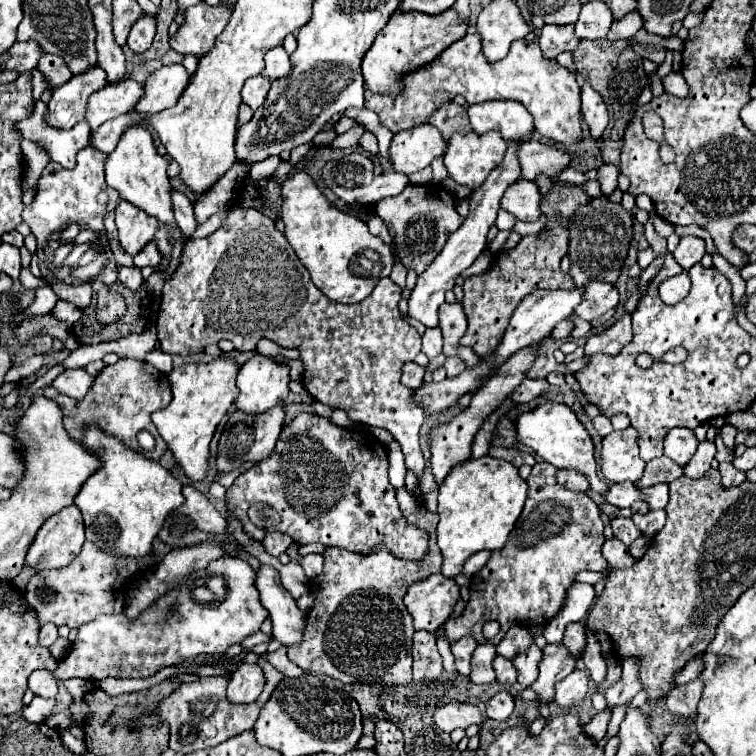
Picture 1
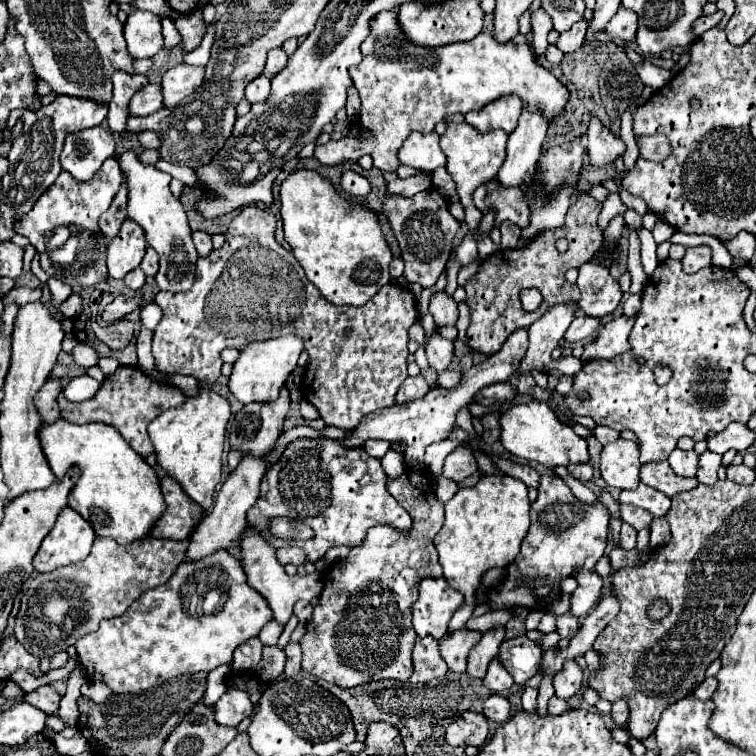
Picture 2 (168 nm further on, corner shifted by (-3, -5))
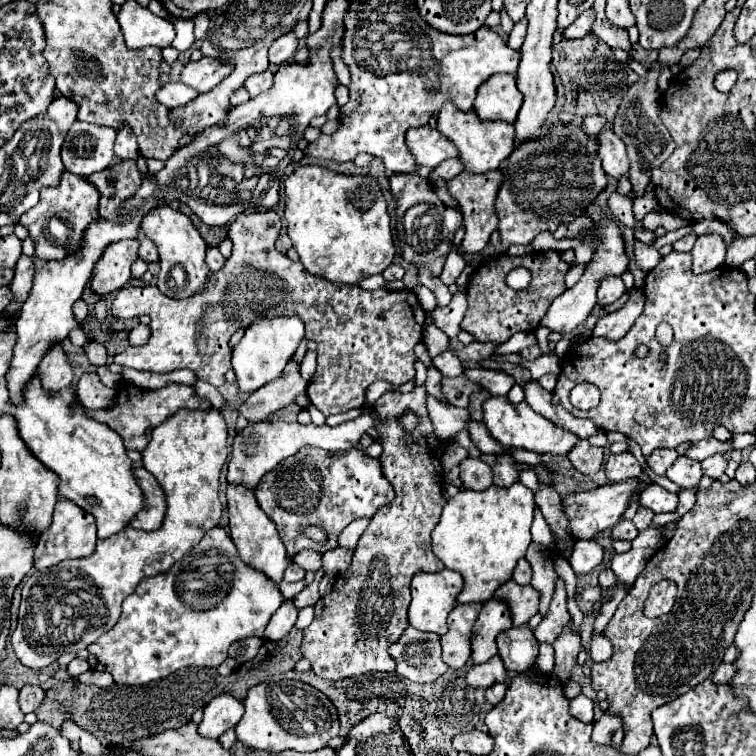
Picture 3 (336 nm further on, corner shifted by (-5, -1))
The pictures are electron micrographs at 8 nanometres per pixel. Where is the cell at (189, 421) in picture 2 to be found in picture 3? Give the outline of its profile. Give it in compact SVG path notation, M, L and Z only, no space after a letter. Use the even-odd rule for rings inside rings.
M178 409L174 415L170 415L164 423L152 429L152 439L148 447L142 451L144 467L160 481L166 497L168 497L168 509L166 517L160 529L144 533L138 529L124 529L124 533L118 533L116 537L98 539L96 551L90 557L84 559L66 559L60 565L48 567L44 571L34 571L24 589L22 589L22 603L20 603L20 617L18 627L10 635L12 647L16 657L32 669L44 669L52 665L60 655L64 653L76 653L80 649L86 649L92 641L96 641L102 633L112 629L116 625L122 601L134 593L138 583L150 575L168 573L176 561L180 561L184 555L190 553L192 547L200 543L200 539L206 535L208 529L216 527L220 521L222 505L218 501L218 487L220 487L220 469L228 457L226 449L228 441L228 427L224 421L224 415L220 409ZM52 607L62 607L62 621L58 627L52 627Z

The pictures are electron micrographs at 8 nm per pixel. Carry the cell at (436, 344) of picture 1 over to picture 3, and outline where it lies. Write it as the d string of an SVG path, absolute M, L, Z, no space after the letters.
M446 349L444 353L436 355L436 357L432 359L432 363L434 363L434 367L436 367L444 377L458 377L458 375L462 375L462 371L464 371L460 359L454 355L452 349Z

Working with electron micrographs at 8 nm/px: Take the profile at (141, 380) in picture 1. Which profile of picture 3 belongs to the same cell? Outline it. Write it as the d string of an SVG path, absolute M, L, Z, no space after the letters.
M120 381L116 387L116 399L112 407L106 409L88 409L82 407L82 411L90 417L96 419L100 423L106 423L108 427L116 429L116 433L122 435L126 449L136 449L136 451L144 451L148 441L150 441L150 431L160 425L160 421L164 421L164 417L170 417L172 413L176 413L176 409L180 407L188 407L188 409L206 409L210 407L210 401L202 399L196 395L194 387L188 385L166 385L162 389L150 391L150 389L142 389L132 385L130 381Z

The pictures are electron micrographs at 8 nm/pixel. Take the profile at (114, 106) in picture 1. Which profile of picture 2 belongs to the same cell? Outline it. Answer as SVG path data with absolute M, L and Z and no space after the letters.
M146 85L144 89L140 89L132 101L130 101L130 115L138 115L138 117L146 117L158 109L162 109L162 87L160 85Z

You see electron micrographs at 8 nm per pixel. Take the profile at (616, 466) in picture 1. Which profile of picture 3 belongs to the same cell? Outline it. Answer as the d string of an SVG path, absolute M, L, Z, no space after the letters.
M624 451L624 453L618 453L618 455L608 455L604 471L606 471L606 477L614 483L638 479L640 473L642 473L640 463L636 461L636 457L630 451Z

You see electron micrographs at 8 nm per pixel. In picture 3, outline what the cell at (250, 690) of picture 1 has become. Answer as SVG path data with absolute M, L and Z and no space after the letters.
M222 693L206 705L204 719L200 723L200 733L204 737L218 739L226 729L234 727L242 715L244 715L244 703L230 693Z

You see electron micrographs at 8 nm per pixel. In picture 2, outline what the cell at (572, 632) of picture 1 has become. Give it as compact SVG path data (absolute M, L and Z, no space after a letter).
M564 613L556 619L556 633L560 637L566 637L566 639L572 639L574 633L578 631L578 619L576 617L570 617L570 613Z

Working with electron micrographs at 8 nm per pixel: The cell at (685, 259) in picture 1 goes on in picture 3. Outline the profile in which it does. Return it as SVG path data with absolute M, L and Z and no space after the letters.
M702 235L696 239L694 247L692 247L692 271L696 275L706 273L706 271L714 271L724 263L724 255L726 255L726 245L724 239L720 235Z

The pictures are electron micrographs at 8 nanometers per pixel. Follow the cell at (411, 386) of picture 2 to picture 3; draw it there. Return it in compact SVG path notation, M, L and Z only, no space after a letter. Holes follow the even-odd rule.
M416 385L410 393L386 391L372 405L382 415L382 427L378 433L382 437L384 453L380 463L396 497L370 519L370 525L354 549L350 567L334 581L332 591L318 599L314 605L314 621L304 629L300 651L310 661L312 671L322 679L340 681L372 671L396 671L396 661L388 649L408 627L410 579L416 573L434 573L444 569L444 563L432 555L430 539L446 503L442 495L440 465L444 443L438 441L432 431L426 397L426 387ZM404 409L416 409L416 413L424 417L416 437L404 437L404 431L396 425L396 417L404 413Z

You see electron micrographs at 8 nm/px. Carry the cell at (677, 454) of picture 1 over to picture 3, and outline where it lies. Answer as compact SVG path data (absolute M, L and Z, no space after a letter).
M678 457L674 465L666 471L666 477L676 485L680 485L682 489L696 489L702 477L702 467L698 461L692 461L688 457Z

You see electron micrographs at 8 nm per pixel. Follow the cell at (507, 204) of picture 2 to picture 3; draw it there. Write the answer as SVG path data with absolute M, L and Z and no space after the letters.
M496 169L492 173L482 173L482 175L474 175L474 173L460 173L456 175L452 181L448 181L448 191L452 193L452 197L456 197L458 207L464 215L464 227L466 227L466 235L462 239L462 257L468 261L468 257L478 255L490 239L490 233L496 231L498 227L498 217L496 217L496 195L500 191L500 183L504 181L502 173Z

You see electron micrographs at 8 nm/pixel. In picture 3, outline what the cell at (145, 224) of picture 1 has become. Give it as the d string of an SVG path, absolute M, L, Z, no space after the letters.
M124 239L108 245L94 265L92 291L106 295L120 291L130 281L130 265L138 259L138 239Z

